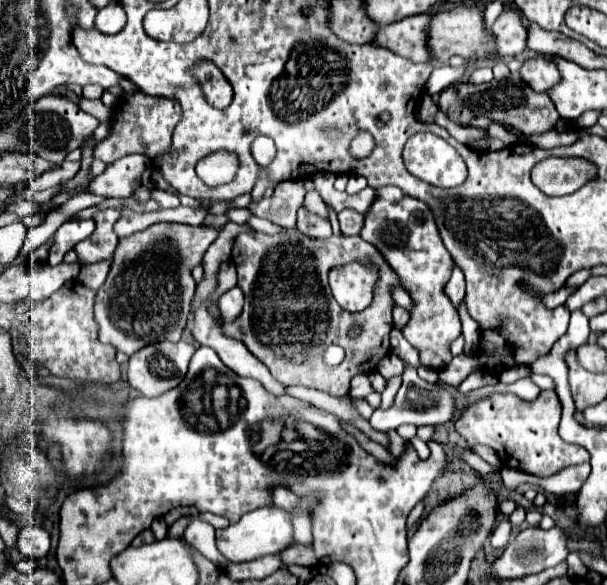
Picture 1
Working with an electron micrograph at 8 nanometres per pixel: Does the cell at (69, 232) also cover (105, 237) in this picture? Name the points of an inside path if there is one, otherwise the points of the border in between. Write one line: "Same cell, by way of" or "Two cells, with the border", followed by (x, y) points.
Two cells, with the border (73, 249), (79, 242), (90, 237), (90, 235), (92, 235), (92, 233), (95, 231), (91, 219)

